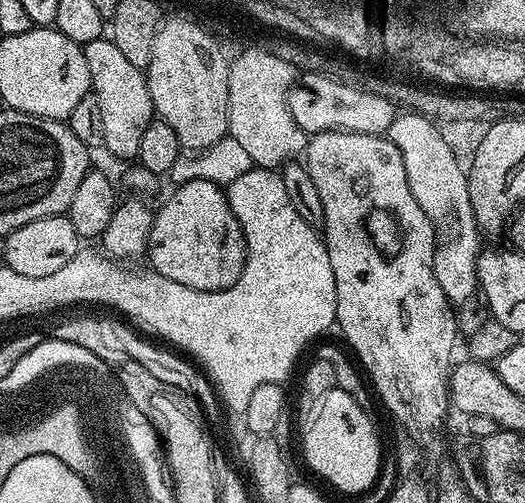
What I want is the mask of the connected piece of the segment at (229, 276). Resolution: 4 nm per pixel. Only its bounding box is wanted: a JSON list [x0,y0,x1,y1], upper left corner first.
[147,181,245,291]

